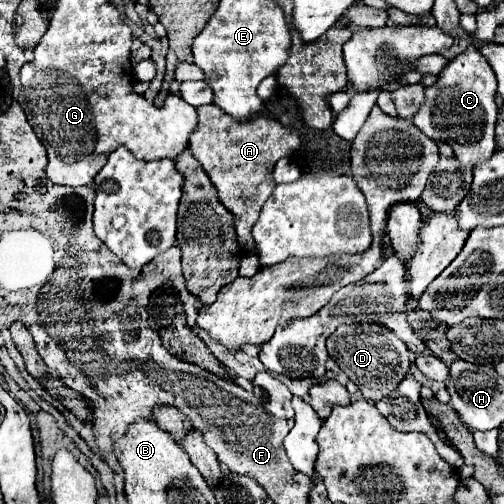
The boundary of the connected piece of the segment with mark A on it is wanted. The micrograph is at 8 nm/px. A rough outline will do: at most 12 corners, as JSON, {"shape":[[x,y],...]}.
{"shape":[[200,106],[190,150],[238,242],[276,186],[274,164],[300,146],[276,118],[240,122]]}

